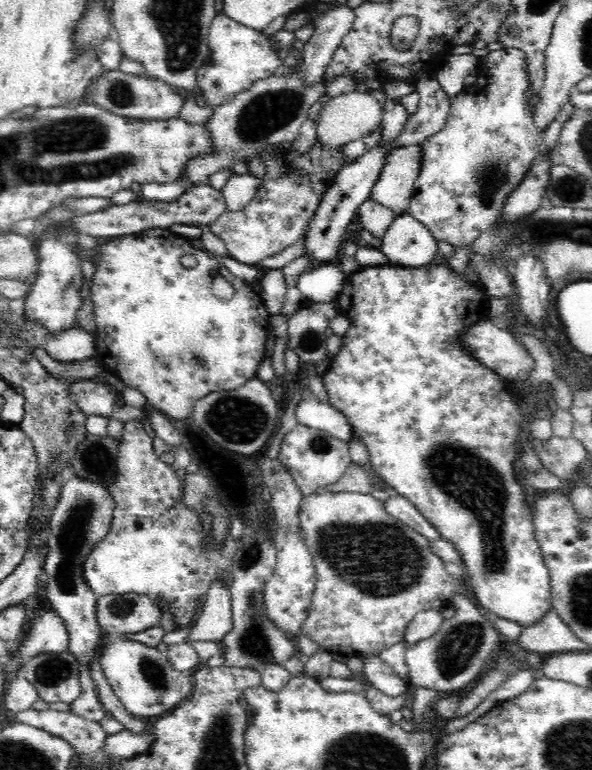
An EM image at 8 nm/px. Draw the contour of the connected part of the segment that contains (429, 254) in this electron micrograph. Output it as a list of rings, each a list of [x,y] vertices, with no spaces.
[[[409,212],[399,214],[385,232],[381,251],[391,265],[424,266],[434,260],[438,240]]]

